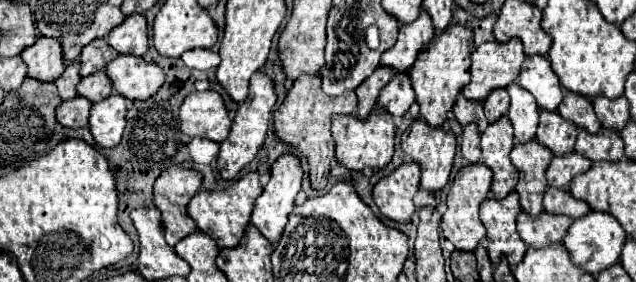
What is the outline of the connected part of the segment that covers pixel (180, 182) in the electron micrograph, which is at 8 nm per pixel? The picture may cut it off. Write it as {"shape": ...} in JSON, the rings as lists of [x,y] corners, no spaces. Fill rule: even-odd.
{"shape":[[[170,166],[154,184],[154,204],[162,214],[164,234],[168,246],[178,244],[182,238],[198,230],[196,222],[188,216],[186,206],[200,190],[202,174],[184,166]]]}

